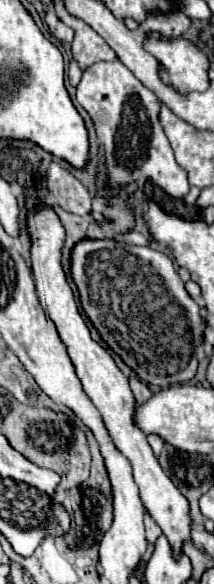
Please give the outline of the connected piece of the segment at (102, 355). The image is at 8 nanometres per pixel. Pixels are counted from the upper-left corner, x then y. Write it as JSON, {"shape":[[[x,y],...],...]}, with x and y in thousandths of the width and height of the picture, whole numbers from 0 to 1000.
{"shape":[[[182,300],[182,307],[154,310],[154,330],[126,330],[117,337],[117,358],[126,358],[126,372],[117,372],[117,385],[126,385],[126,402],[145,409],[145,464],[154,464],[154,478],[173,488],[173,502],[182,512],[210,515],[220,526],[220,539],[238,543],[238,550],[257,553],[294,587],[313,591],[322,611],[350,625],[360,646],[379,649],[388,670],[407,673],[407,680],[435,687],[435,693],[463,700],[481,724],[537,759],[537,765],[612,789],[621,796],[621,817],[631,827],[659,841],[659,858],[687,868],[696,882],[734,892],[734,899],[762,906],[762,913],[780,916],[790,930],[808,933],[808,943],[836,947],[846,933],[883,923],[883,861],[874,854],[836,844],[836,837],[808,830],[808,824],[762,810],[762,803],[743,800],[715,769],[687,759],[687,748],[668,738],[650,738],[621,728],[621,697],[631,697],[631,680],[603,666],[603,652],[593,646],[565,639],[565,632],[547,628],[537,615],[519,611],[509,598],[453,584],[435,584],[407,550],[379,539],[341,495],[322,491],[313,471],[294,464],[294,450],[285,450],[285,426],[304,416],[304,392],[248,358],[248,351],[229,348],[229,324],[210,317],[201,300]]]}

